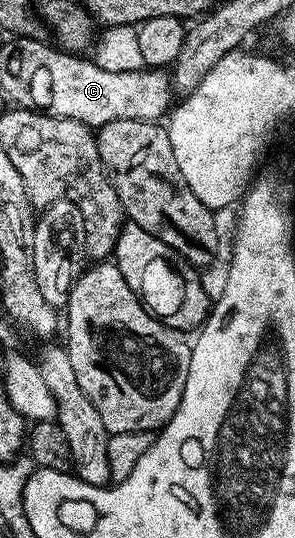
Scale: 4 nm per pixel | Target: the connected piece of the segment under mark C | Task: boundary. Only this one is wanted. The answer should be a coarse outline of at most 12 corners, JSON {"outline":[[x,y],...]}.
{"outline":[[53,45],[41,55],[47,111],[98,129],[160,120],[165,69],[111,72]]}

